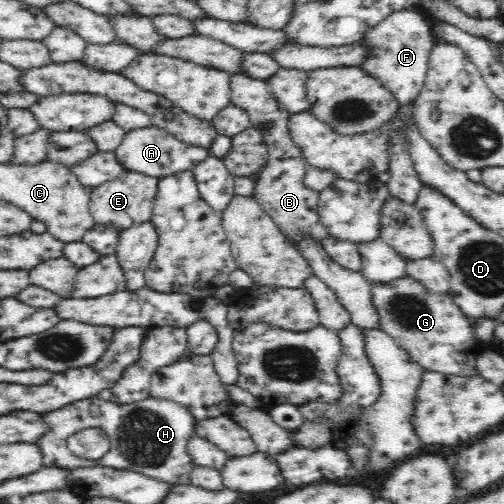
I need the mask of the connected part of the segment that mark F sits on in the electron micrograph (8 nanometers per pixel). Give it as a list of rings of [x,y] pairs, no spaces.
[[[422,10],[394,11],[368,30],[364,38],[359,41],[368,52],[366,56],[362,56],[362,62],[358,66],[390,90],[399,100],[399,104],[413,104],[424,86],[428,56],[435,44],[428,19]]]

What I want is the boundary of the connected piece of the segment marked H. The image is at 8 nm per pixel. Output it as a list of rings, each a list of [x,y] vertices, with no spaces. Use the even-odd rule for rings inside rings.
[[[96,396],[68,403],[56,410],[48,410],[48,414],[44,414],[44,423],[48,426],[48,432],[40,437],[40,442],[36,442],[36,445],[40,446],[40,452],[44,456],[42,458],[44,466],[58,466],[58,468],[64,469],[106,466],[112,469],[138,472],[168,484],[184,485],[191,483],[189,478],[193,462],[188,454],[187,442],[195,434],[197,421],[187,406],[182,406],[166,398],[151,396],[138,402],[120,404],[108,402]],[[85,428],[102,428],[104,430],[106,436],[111,440],[111,447],[106,456],[102,456],[96,461],[85,460],[73,455],[68,449],[66,438]]]

